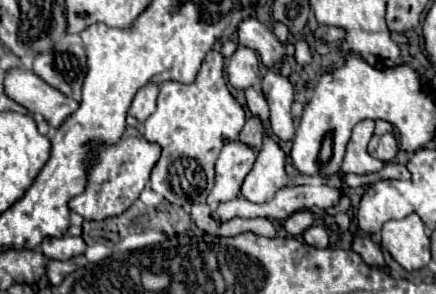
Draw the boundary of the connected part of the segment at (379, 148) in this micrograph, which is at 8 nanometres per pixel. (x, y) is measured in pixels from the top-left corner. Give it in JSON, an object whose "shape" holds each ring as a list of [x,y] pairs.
{"shape":[[[384,134],[378,138],[376,142],[376,148],[372,152],[374,158],[382,160],[382,162],[394,162],[396,160],[396,154],[398,154],[398,142],[392,134]]]}

